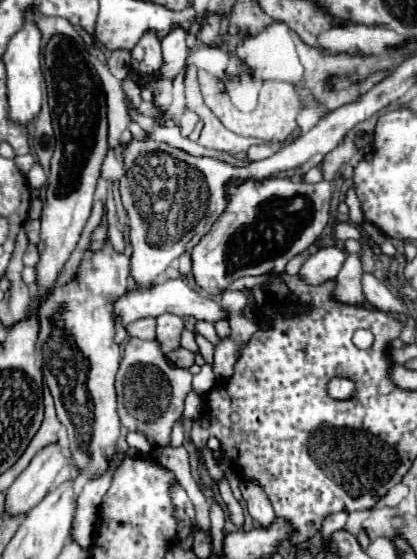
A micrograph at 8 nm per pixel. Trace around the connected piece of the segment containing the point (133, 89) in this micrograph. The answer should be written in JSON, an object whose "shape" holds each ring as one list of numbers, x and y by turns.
{"shape":[[124,80,124,84,122,84,122,88,124,88,124,94,128,96,128,100,130,100,130,104,128,104,128,108,138,108,138,104,142,102,142,98,140,98,140,86,136,84,136,82,132,82,132,80]]}

